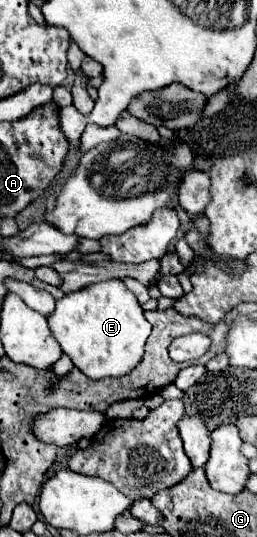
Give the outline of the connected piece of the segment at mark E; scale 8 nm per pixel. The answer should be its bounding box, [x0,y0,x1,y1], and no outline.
[48,279,152,379]

